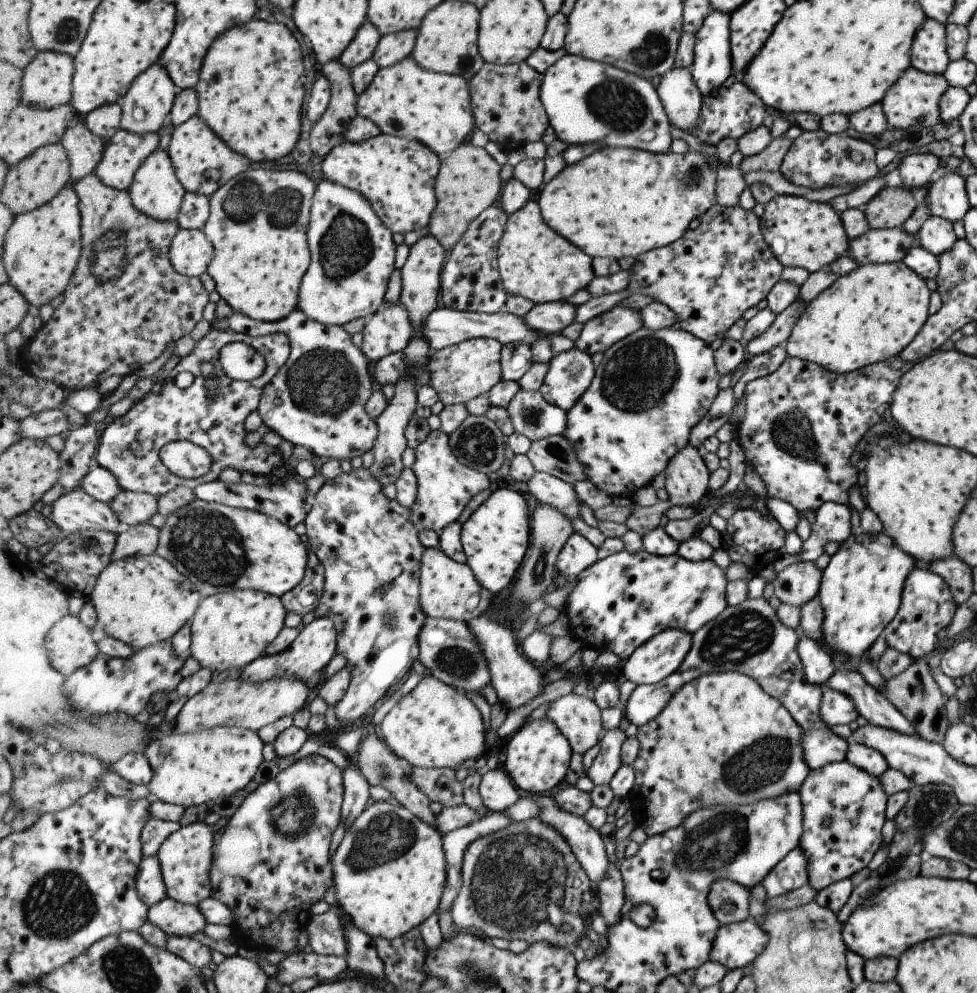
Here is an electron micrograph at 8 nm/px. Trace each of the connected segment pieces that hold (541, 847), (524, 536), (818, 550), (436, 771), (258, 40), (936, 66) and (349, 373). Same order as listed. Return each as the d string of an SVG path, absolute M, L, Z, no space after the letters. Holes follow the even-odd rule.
M539 817L515 821L508 829L470 844L464 858L462 875L464 881L451 910L458 930L471 930L489 938L509 936L511 940L523 939L531 944L547 941L568 948L573 948L577 940L585 935L587 926L579 910L583 904L583 894L595 887L565 836ZM564 925L570 929L564 931Z
M511 488L497 489L474 513L462 523L462 545L467 563L479 582L492 593L503 592L515 581L522 568L531 542L531 512L523 493Z
M824 502L814 511L814 521L810 526L809 537L801 543L801 548L795 554L780 552L773 558L773 571L777 574L786 566L800 561L813 561L823 553L826 542L842 543L851 535L849 523L850 508L845 504Z
M415 767L410 779L432 800L444 807L465 804L464 783L459 782L455 769L451 767Z
M253 20L245 26L237 26L229 32L223 33L217 38L213 46L211 46L211 54L207 54L205 64L203 64L201 78L196 86L198 92L200 109L198 115L234 150L239 150L239 154L247 156L253 162L259 160L279 160L283 156L290 155L296 148L301 138L301 122L303 122L303 100L305 100L305 92L307 92L307 70L303 64L302 43L293 36L293 32L283 26L283 24L271 24L271 22L263 22L263 20Z
M926 18L913 37L910 66L924 73L942 75L949 61L944 26Z
M299 308L277 322L259 321L236 312L231 318L215 318L210 324L252 337L273 333L289 336L292 346L289 360L264 388L258 408L263 423L283 440L304 446L323 460L349 460L374 449L380 430L366 407L378 387L373 364L362 348L353 344L344 325L323 324Z

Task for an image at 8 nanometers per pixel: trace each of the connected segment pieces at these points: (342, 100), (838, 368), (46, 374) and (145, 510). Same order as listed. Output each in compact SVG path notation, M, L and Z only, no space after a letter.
M340 60L331 61L325 66L318 67L319 74L327 77L331 81L332 99L329 109L321 117L319 122L314 124L311 135L312 149L323 157L326 157L338 144L346 140L346 132L358 114L358 95L354 89L352 72Z
M901 260L858 265L810 300L783 343L786 356L814 362L834 373L850 373L895 357L927 320L929 288Z
M91 173L89 176L82 178L81 181L73 183L73 188L77 191L80 198L80 206L82 211L81 234L83 234L83 248L81 248L81 260L77 264L77 270L69 282L69 286L65 288L62 304L54 310L52 317L34 332L28 339L28 343L19 356L17 365L13 370L17 373L34 374L37 378L47 379L57 383L68 391L76 392L81 389L98 388L98 386L108 378L119 375L120 377L133 374L139 366L153 362L155 358L159 358L165 350L165 346L173 340L177 342L182 336L191 334L193 328L203 320L203 310L209 304L209 292L203 288L199 277L188 277L175 270L170 257L170 248L174 238L178 236L181 229L178 221L160 221L153 217L147 216L142 210L139 210L132 201L130 191L122 191L115 187L107 186L97 173Z
M125 491L110 503L119 515L125 527L148 523L157 512L159 513L159 498L151 493Z

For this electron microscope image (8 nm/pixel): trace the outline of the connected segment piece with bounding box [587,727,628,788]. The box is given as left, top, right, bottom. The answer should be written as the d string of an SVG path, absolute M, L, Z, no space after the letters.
M614 728L605 731L600 742L599 756L587 773L595 782L597 788L607 786L617 771L623 766L622 748L628 739L623 728Z

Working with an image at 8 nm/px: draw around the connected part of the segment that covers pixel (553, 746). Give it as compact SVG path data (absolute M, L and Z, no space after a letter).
M549 717L525 721L524 724L504 742L504 745L506 747L506 760L502 767L514 778L514 781L524 794L536 796L543 794L543 792L549 792L549 790L553 790L559 782L567 780L567 776L569 776L571 772L570 764L572 763L575 752L566 734L563 734L563 731L555 722L551 721Z

